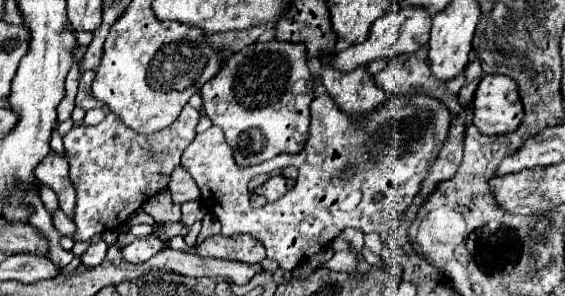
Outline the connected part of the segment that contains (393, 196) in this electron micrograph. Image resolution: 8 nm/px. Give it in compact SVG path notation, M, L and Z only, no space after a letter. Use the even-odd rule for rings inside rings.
M326 92L312 100L310 114L312 124L308 142L304 150L294 156L280 154L268 162L242 170L234 164L230 146L226 144L222 130L218 126L210 126L206 132L196 134L194 142L182 154L182 166L190 172L190 176L198 184L206 208L214 214L214 218L218 218L222 226L222 236L232 234L254 236L266 248L268 258L280 262L280 268L284 270L294 270L300 262L322 252L344 228L358 228L362 232L382 234L386 230L392 230L394 224L398 226L404 218L404 212L412 206L414 196L420 192L420 184L428 176L434 160L438 158L440 148L448 140L452 118L448 106L442 104L440 100L424 94L400 94L400 92L390 94L380 108L362 116L358 126L356 120L346 112L342 112L332 100L332 96ZM284 166L298 168L298 178L296 184L290 188L290 192L286 192L278 202L266 204L262 208L252 208L248 194L248 182L252 180L252 176L270 174L272 170L280 170Z

